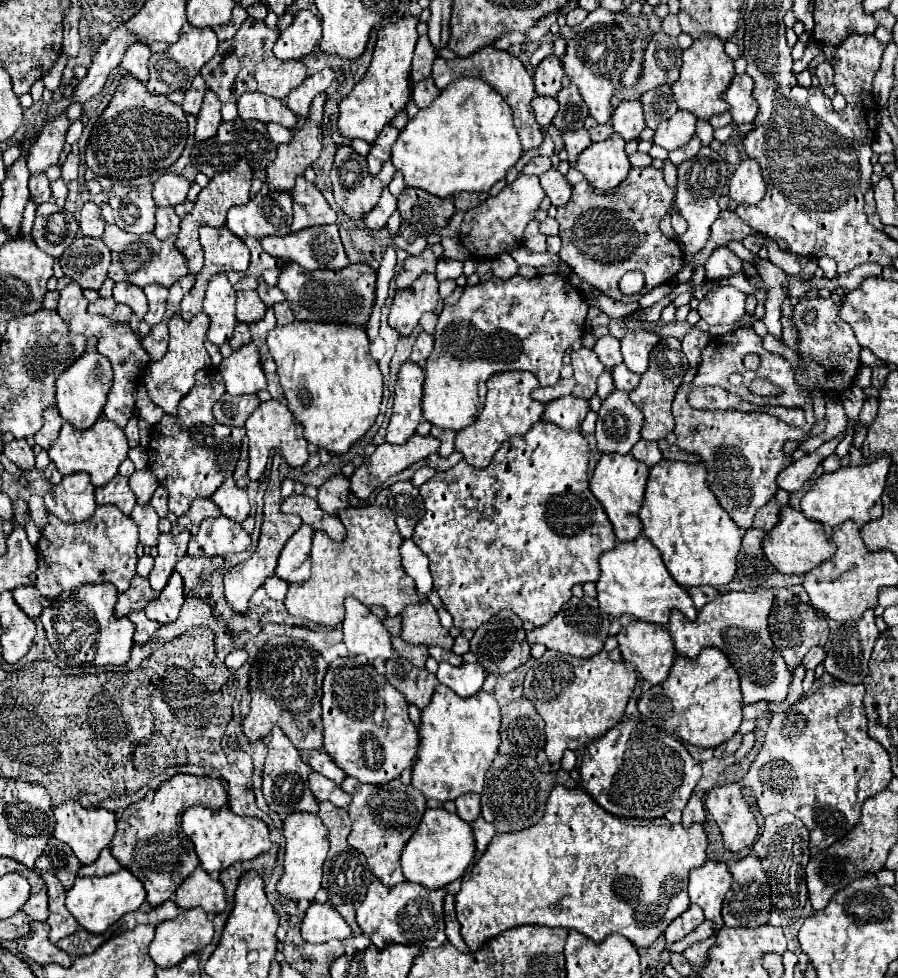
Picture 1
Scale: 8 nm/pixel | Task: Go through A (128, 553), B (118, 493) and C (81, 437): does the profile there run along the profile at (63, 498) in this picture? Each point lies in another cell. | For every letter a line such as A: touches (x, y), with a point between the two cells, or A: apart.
A: touches (69, 521)
B: touches (93, 496)
C: touches (85, 472)

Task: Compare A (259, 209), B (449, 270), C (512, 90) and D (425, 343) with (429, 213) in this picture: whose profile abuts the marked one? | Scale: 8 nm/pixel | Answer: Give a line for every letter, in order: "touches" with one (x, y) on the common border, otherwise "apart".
A: apart
B: apart
C: apart
D: apart

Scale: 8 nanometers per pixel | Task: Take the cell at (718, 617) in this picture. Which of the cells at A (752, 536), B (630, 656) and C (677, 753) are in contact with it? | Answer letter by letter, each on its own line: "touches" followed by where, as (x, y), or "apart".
A: touches (743, 590)
B: touches (671, 638)
C: apart

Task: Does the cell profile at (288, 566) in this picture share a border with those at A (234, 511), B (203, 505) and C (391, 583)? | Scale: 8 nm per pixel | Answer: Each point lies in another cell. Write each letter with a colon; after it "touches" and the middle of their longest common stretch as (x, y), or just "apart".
A: apart
B: apart
C: touches (311, 562)

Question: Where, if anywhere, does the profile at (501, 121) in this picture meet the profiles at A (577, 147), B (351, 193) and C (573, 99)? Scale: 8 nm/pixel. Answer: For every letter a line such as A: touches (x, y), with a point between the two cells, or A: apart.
A: apart
B: touches (393, 164)
C: apart

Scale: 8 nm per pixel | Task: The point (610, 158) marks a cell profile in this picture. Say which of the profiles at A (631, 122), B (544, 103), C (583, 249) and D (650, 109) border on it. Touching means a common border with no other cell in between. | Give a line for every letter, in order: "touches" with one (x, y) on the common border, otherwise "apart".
A: touches (620, 136)
B: apart
C: touches (607, 191)
D: apart

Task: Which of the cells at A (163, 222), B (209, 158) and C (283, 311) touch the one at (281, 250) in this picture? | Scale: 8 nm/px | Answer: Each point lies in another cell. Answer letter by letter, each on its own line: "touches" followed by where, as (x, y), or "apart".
A: apart
B: apart
C: apart

